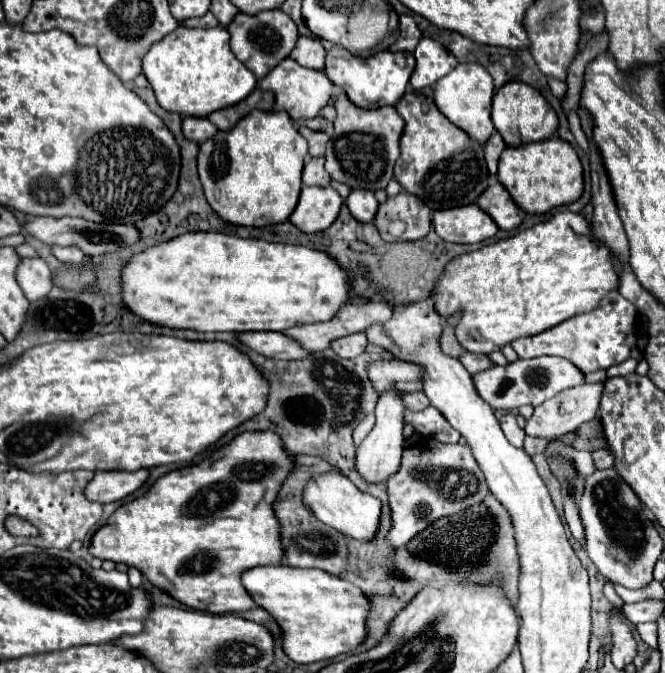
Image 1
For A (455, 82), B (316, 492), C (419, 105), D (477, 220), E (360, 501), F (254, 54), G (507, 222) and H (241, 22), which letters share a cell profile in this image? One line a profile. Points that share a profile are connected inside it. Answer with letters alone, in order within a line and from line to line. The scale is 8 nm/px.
A
B E
C
D
F H
G

